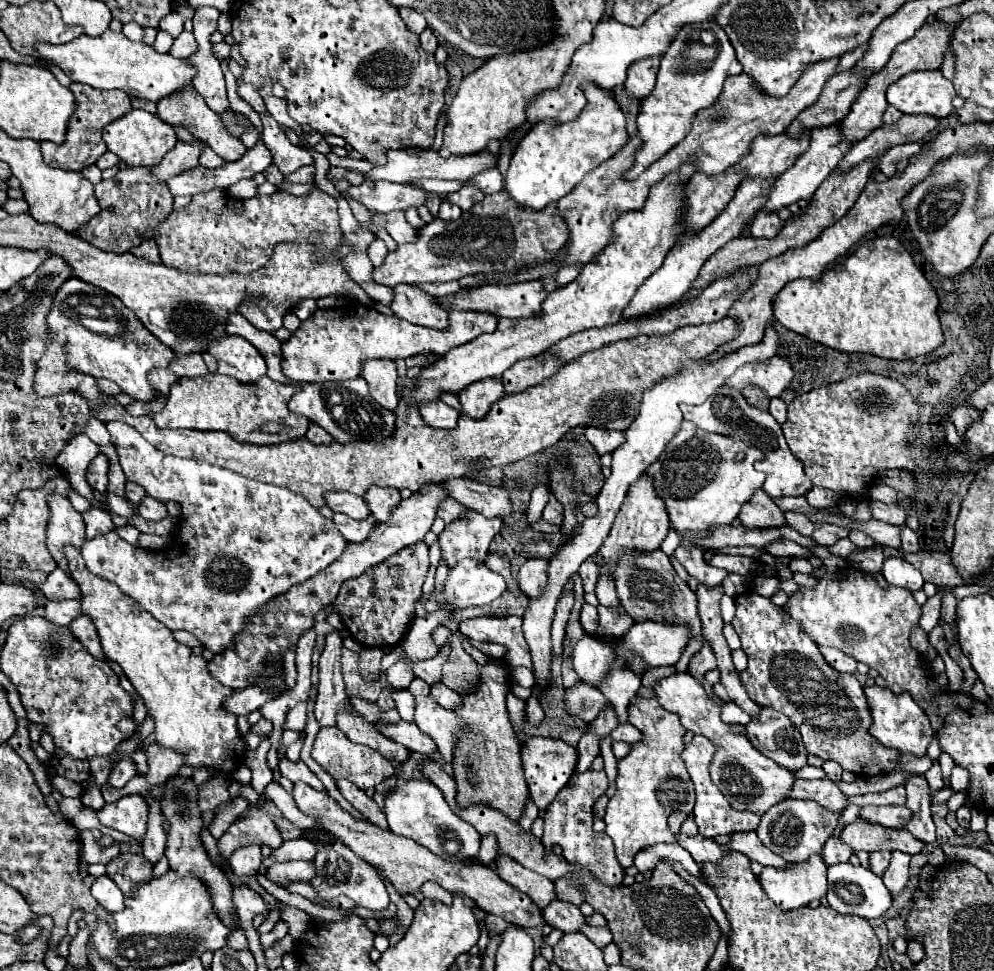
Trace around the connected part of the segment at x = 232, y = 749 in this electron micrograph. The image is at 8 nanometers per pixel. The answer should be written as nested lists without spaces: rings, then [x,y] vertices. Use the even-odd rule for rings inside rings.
[[[65,547],[65,555],[69,557],[71,579],[83,593],[83,613],[93,617],[105,655],[121,665],[125,677],[141,695],[147,713],[155,721],[155,743],[181,753],[185,765],[195,771],[205,767],[215,773],[231,775],[237,769],[237,763],[243,763],[247,755],[245,739],[237,729],[237,715],[223,705],[233,689],[219,683],[209,673],[207,661],[201,655],[195,655],[187,645],[177,643],[165,625],[155,617],[149,617],[135,601],[129,601],[117,585],[93,577],[89,569],[85,569],[77,549]]]

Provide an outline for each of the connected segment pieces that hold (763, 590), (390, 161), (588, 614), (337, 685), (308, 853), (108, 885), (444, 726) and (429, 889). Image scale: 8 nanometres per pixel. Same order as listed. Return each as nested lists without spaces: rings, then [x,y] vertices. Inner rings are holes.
[[[755,577],[753,579],[753,589],[757,589],[757,593],[761,593],[763,597],[773,597],[779,591],[779,577]]]
[[[391,149],[385,153],[387,163],[385,165],[375,165],[369,173],[363,173],[365,179],[385,179],[385,181],[393,181],[393,183],[411,183],[415,179],[459,179],[459,181],[467,181],[473,175],[481,173],[483,169],[491,169],[495,167],[497,159],[485,151],[479,155],[469,155],[469,157],[447,157],[443,159],[437,151],[433,149]]]
[[[583,605],[581,609],[581,625],[587,633],[597,633],[599,621],[597,621],[597,609],[593,605]]]
[[[331,631],[325,637],[325,649],[319,657],[319,695],[313,713],[321,727],[333,727],[339,705],[345,705],[345,701],[349,701],[341,677],[341,647],[343,643],[339,631]]]
[[[291,839],[291,841],[283,841],[283,845],[279,849],[275,849],[273,855],[269,855],[263,863],[265,867],[271,867],[273,863],[285,863],[285,861],[297,861],[297,859],[313,859],[317,853],[315,845],[307,839]]]
[[[103,875],[103,877],[97,877],[95,881],[93,881],[93,885],[91,885],[91,895],[99,901],[99,905],[101,907],[105,907],[109,913],[117,913],[117,911],[121,911],[125,905],[123,905],[123,893],[121,893],[121,889],[113,883],[113,881],[109,881],[109,877],[107,875]]]
[[[415,677],[409,685],[415,697],[415,725],[437,741],[443,761],[453,763],[453,749],[457,747],[457,733],[463,729],[463,719],[451,709],[439,707],[429,699],[429,685]]]
[[[425,883],[425,885],[421,887],[421,893],[423,893],[427,899],[431,899],[431,901],[441,901],[441,903],[445,903],[445,905],[451,905],[451,903],[453,903],[453,895],[451,895],[449,891],[441,889],[441,885],[437,885],[437,883]]]

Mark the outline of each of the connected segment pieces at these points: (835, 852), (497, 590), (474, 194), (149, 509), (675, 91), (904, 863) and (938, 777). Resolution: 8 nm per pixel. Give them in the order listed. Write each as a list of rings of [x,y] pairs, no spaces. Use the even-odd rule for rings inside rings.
[[[831,837],[823,847],[823,861],[827,867],[849,861],[851,855],[853,855],[853,851],[845,843],[841,843],[839,837]]]
[[[463,559],[449,571],[449,577],[445,581],[445,593],[431,593],[429,597],[425,597],[425,609],[433,611],[439,603],[457,609],[487,605],[507,589],[509,583],[503,575],[487,569],[483,563]]]
[[[463,185],[457,192],[453,192],[447,195],[447,200],[455,205],[459,205],[463,211],[471,209],[475,203],[483,201],[483,193],[471,185]]]
[[[149,495],[141,501],[141,505],[137,507],[137,511],[139,511],[139,515],[141,515],[143,519],[147,519],[147,521],[161,521],[161,519],[167,517],[165,505],[159,503],[159,501],[155,501],[155,499],[149,497]]]
[[[717,21],[685,25],[681,33],[675,37],[675,41],[671,43],[665,57],[661,59],[655,89],[651,91],[649,97],[645,97],[645,101],[641,101],[641,113],[637,117],[637,127],[639,127],[639,137],[645,141],[645,145],[637,151],[637,161],[633,169],[629,171],[629,177],[641,175],[651,163],[661,159],[673,145],[677,145],[691,131],[695,113],[701,109],[713,107],[723,91],[723,81],[729,75],[739,75],[741,71],[743,67],[735,57],[735,49],[729,43],[725,31],[717,25]],[[695,45],[701,45],[701,49],[713,47],[713,59],[707,63],[701,63],[705,65],[701,69],[693,69],[691,63],[695,65],[695,61],[685,59],[685,51],[687,49],[691,51]]]
[[[895,851],[891,857],[891,863],[883,875],[885,887],[895,895],[901,893],[909,881],[909,859],[911,859],[911,855]]]
[[[937,760],[933,761],[931,769],[929,769],[924,776],[928,781],[930,791],[937,791],[937,789],[943,788],[942,771]]]

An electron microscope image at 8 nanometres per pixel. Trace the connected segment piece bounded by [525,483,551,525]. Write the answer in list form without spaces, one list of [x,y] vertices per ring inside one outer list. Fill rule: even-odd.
[[[537,483],[537,485],[533,487],[533,491],[531,491],[531,501],[529,501],[529,509],[527,509],[527,515],[525,515],[529,525],[541,519],[541,511],[543,511],[543,507],[545,507],[549,495],[551,495],[551,493],[549,493],[547,485]]]

